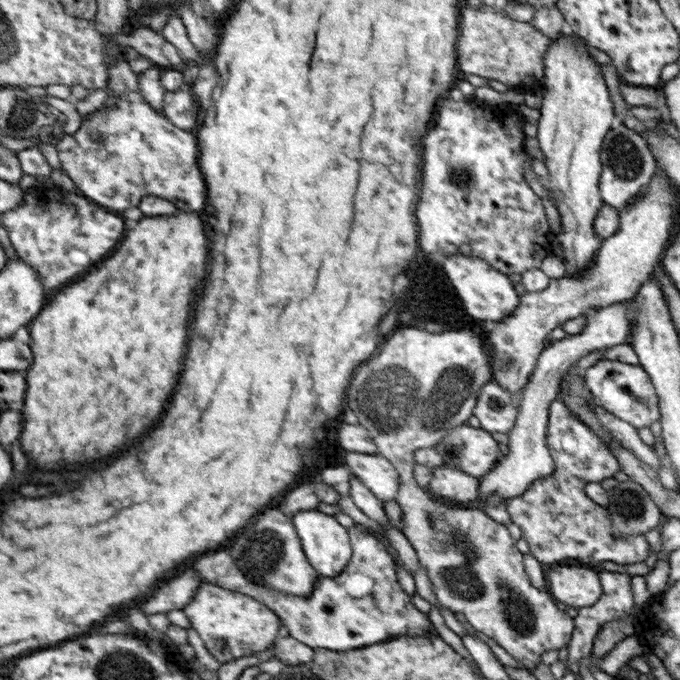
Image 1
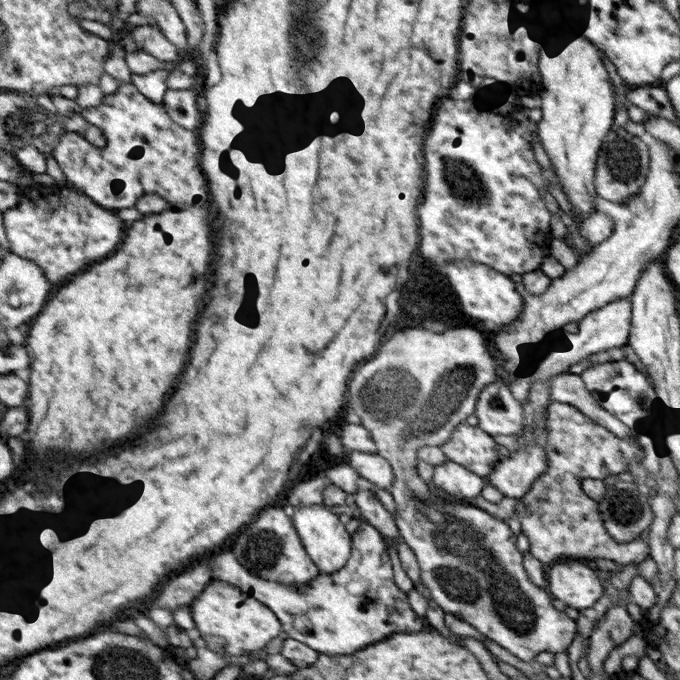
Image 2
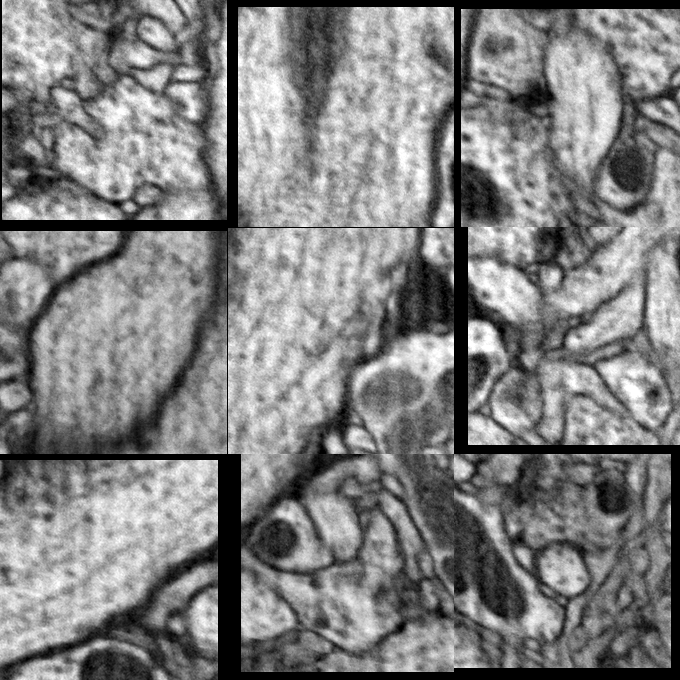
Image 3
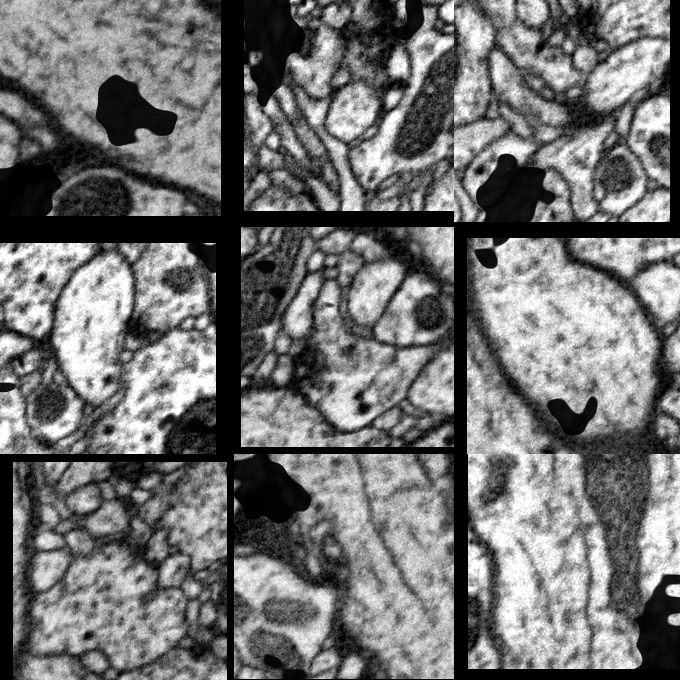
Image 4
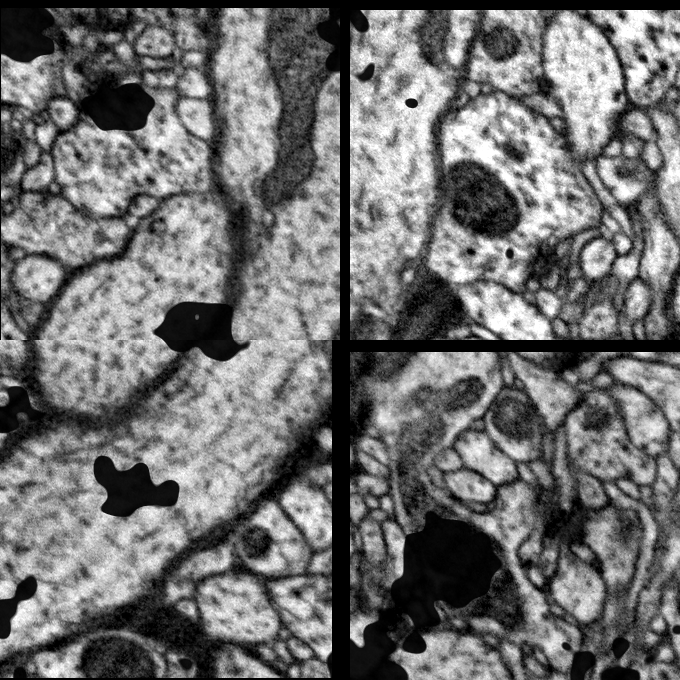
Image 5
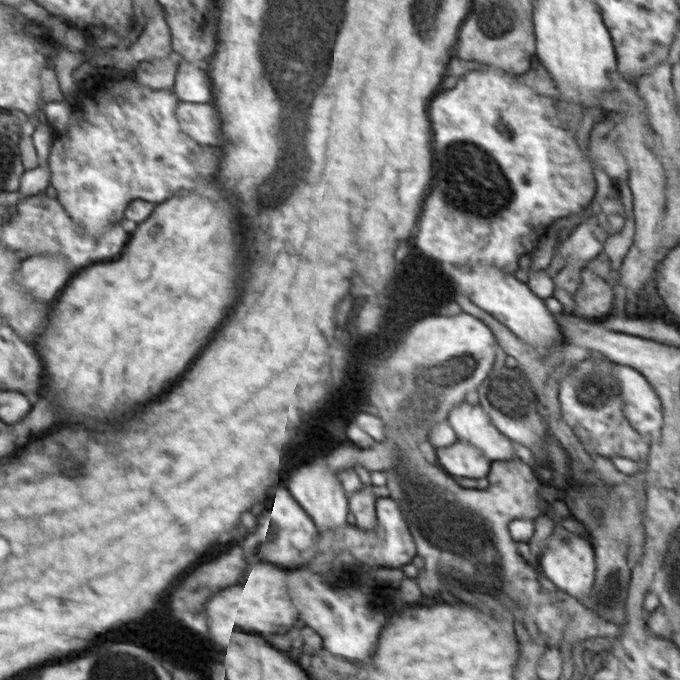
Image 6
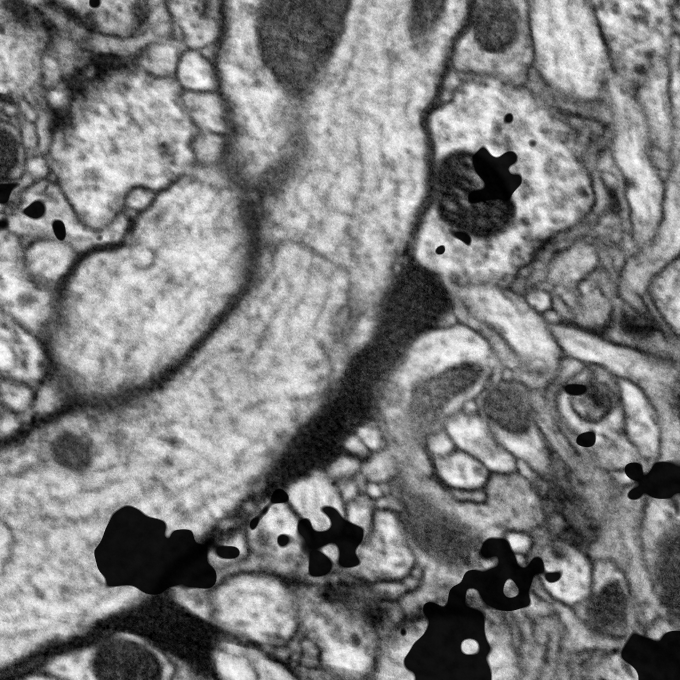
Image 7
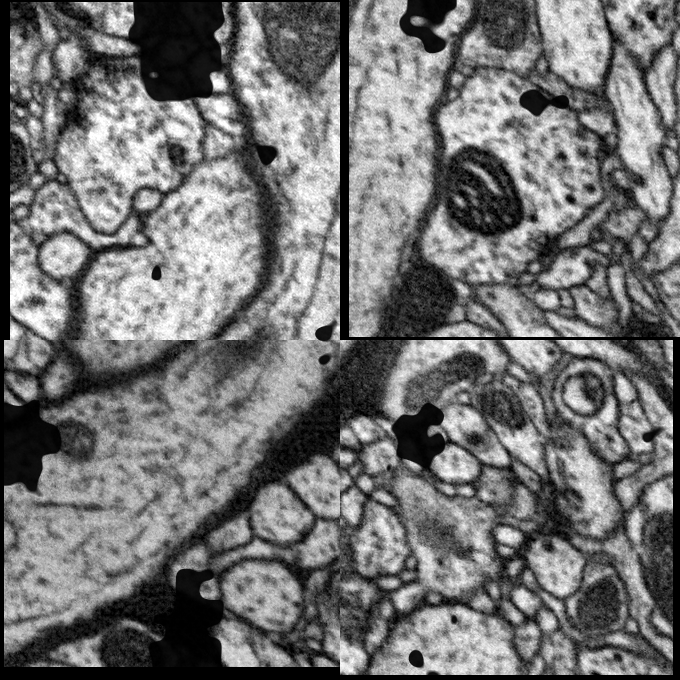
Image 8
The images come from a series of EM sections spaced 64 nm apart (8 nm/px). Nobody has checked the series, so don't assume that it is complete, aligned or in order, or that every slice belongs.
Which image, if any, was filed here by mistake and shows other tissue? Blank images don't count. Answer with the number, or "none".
none

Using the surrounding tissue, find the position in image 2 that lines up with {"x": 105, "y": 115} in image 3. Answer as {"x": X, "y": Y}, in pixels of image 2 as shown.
{"x": 104, "y": 122}

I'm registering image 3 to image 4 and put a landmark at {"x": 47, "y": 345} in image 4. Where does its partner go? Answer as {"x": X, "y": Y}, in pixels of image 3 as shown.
{"x": 628, "y": 111}

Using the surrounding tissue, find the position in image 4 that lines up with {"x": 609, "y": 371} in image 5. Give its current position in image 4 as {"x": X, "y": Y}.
{"x": 522, "y": 128}

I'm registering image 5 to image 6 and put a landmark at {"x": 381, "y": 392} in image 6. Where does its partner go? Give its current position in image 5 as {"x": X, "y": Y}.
{"x": 388, "y": 415}

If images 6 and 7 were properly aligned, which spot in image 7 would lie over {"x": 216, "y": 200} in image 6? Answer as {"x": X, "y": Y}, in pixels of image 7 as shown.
{"x": 218, "y": 188}

